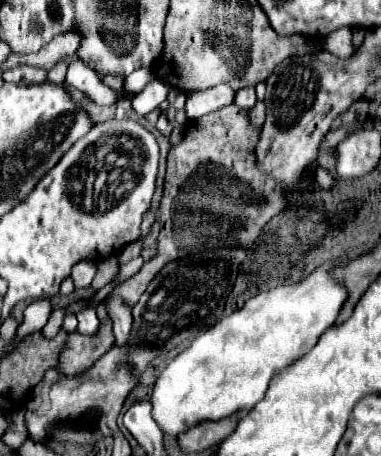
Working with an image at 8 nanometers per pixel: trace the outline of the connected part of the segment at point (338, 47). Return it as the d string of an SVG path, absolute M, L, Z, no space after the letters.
M350 28L334 30L334 34L328 34L324 38L324 48L338 58L350 58L350 54L356 52L352 44L352 30Z

